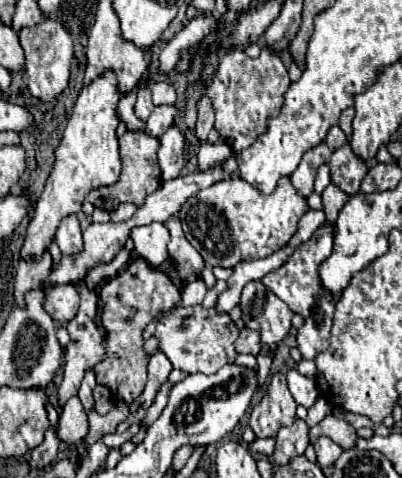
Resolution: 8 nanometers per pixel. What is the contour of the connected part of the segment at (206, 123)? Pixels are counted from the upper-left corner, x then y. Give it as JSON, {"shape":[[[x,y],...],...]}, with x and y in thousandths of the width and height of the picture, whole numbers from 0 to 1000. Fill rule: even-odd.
{"shape":[[[507,197],[507,201],[498,205],[498,213],[488,218],[488,234],[493,234],[488,285],[493,285],[498,301],[507,301],[517,276],[522,276],[527,264],[532,264],[532,226],[527,226],[527,213],[522,213],[517,197]]]}

